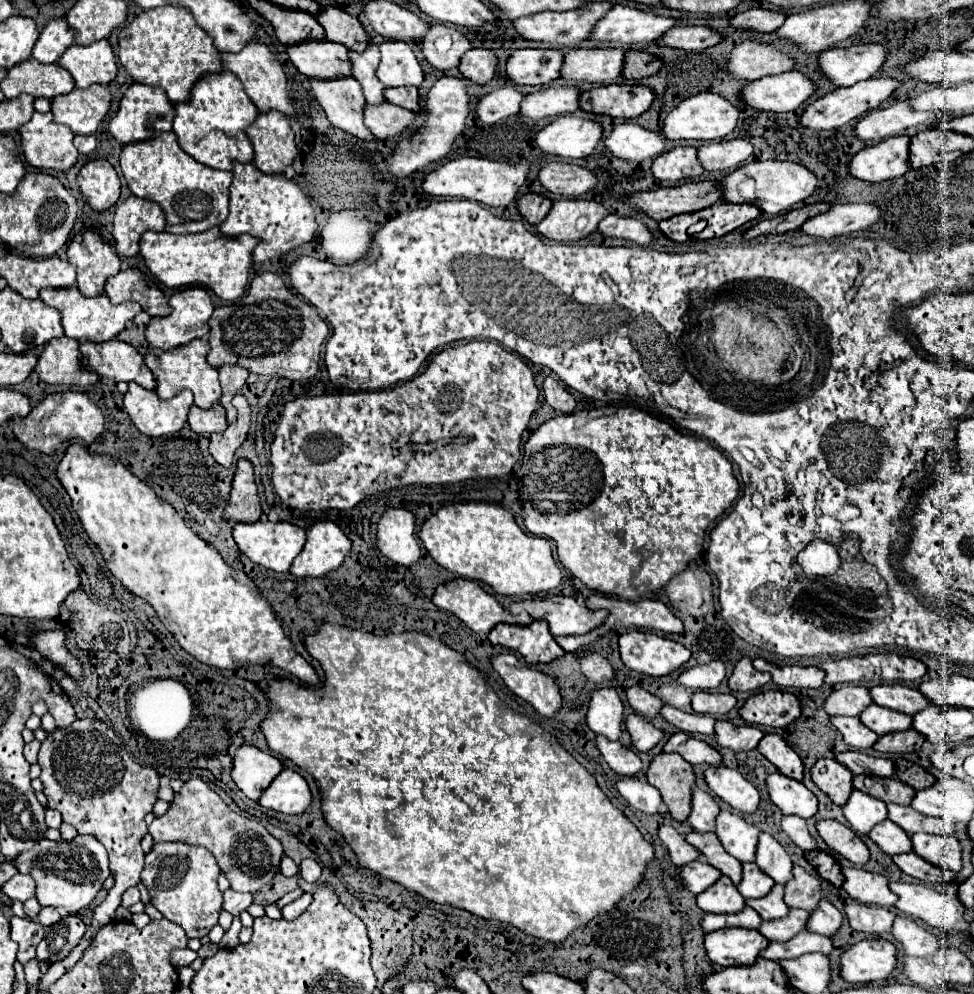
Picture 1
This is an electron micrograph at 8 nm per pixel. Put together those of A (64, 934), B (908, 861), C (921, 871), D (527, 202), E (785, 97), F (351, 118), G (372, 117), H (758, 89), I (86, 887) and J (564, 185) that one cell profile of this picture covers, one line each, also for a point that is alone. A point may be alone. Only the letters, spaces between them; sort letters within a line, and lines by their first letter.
A
B C
D
E H
F
G
I
J

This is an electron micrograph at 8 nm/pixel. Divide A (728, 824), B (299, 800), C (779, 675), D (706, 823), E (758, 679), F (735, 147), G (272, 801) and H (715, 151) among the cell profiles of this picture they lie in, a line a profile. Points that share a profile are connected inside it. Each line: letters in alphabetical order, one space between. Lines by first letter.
A
B G
C
D
E
F H

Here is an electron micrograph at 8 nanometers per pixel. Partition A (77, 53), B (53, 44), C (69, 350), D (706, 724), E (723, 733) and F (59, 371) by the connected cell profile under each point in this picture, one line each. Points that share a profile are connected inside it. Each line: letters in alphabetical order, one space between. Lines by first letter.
A
B
C F
D
E

